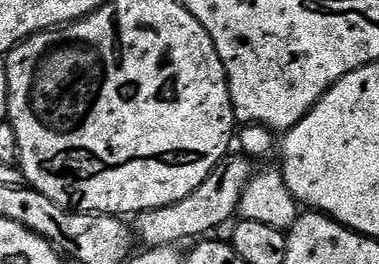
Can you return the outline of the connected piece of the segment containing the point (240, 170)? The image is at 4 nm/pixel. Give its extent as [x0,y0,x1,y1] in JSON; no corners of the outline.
[138,156,253,247]

